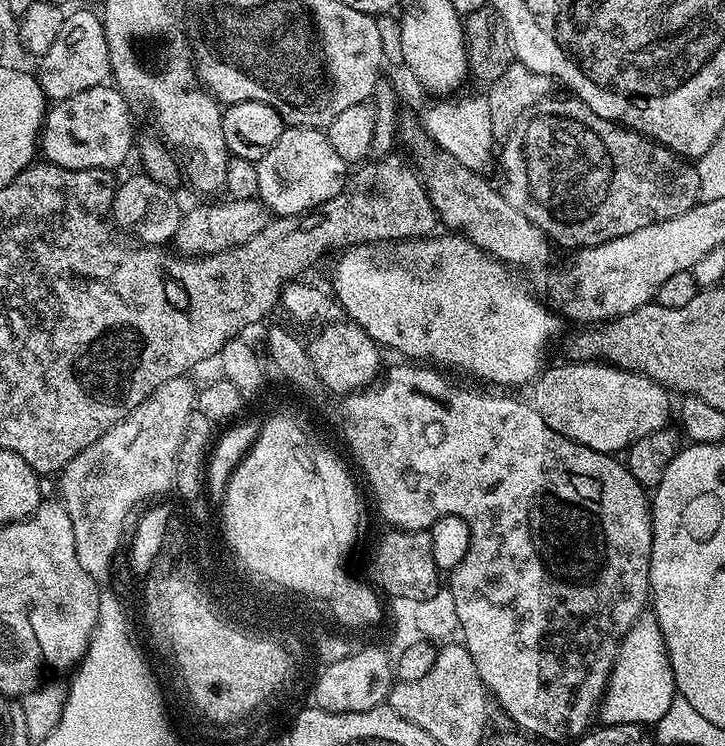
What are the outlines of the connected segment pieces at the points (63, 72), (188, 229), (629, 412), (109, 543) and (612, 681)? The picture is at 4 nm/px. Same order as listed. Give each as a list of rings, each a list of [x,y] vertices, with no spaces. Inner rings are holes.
[[[88,8],[69,11],[62,22],[62,30],[58,30],[50,50],[39,57],[38,64],[40,69],[35,69],[34,75],[40,81],[45,97],[52,102],[82,94],[82,90],[90,90],[90,86],[109,83],[112,67],[103,19]]]
[[[229,199],[218,204],[204,204],[185,211],[172,241],[173,249],[185,256],[203,256],[222,252],[264,234],[272,215],[263,203],[250,199]]]
[[[607,362],[563,363],[557,368],[545,367],[536,377],[534,387],[531,389],[531,391],[533,390],[531,399],[534,401],[534,406],[538,410],[538,414],[542,414],[542,418],[546,422],[546,426],[550,426],[550,430],[554,430],[590,450],[620,454],[629,449],[636,440],[645,438],[646,435],[652,436],[669,423],[669,389],[663,388],[661,384],[655,384],[649,376],[643,376],[641,372],[627,372],[626,369],[618,368]]]
[[[187,375],[175,376],[162,386],[158,386],[126,418],[117,420],[116,425],[102,438],[98,438],[86,450],[82,450],[71,460],[64,471],[59,473],[60,496],[64,509],[70,514],[70,526],[74,526],[74,550],[82,570],[90,578],[103,582],[112,572],[112,559],[131,541],[136,524],[146,506],[160,498],[163,492],[173,487],[176,479],[176,455],[186,430],[186,418],[194,410],[197,385],[188,381]]]
[[[640,616],[620,643],[612,673],[608,676],[608,687],[604,689],[604,698],[598,709],[599,723],[655,726],[677,695],[674,670],[670,666],[662,630],[655,616]]]

